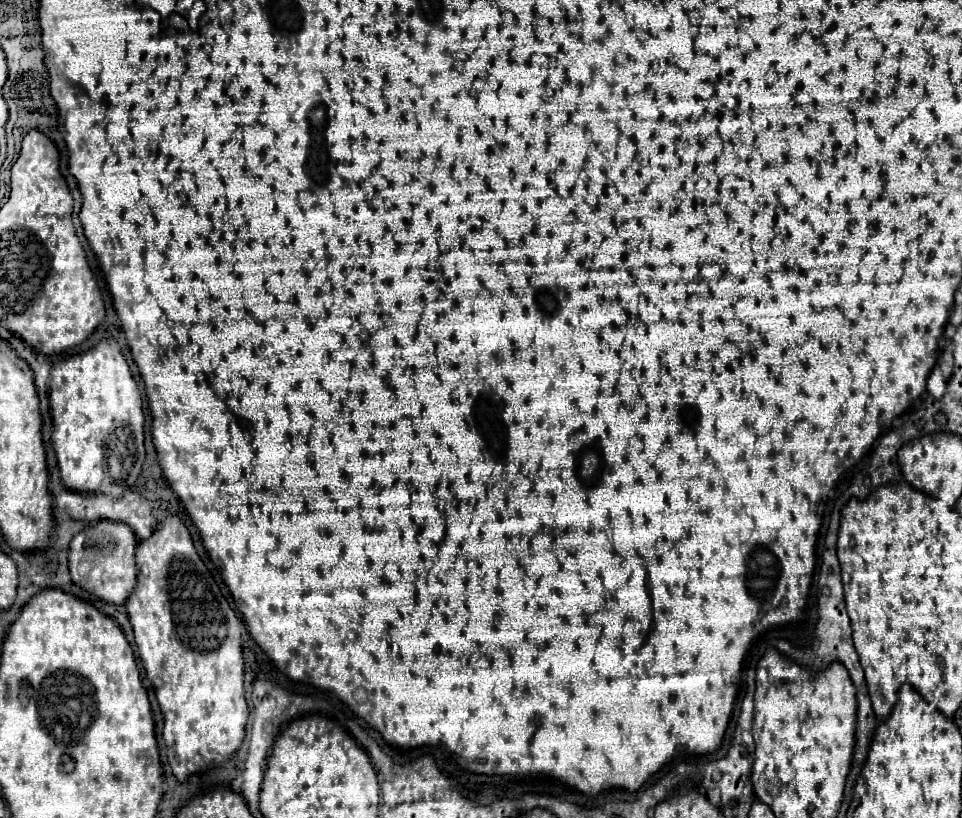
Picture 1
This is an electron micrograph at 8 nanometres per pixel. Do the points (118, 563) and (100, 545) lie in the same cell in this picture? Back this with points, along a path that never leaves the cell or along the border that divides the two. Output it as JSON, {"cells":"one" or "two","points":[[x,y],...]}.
{"cells":"one","points":[[106,558]]}

